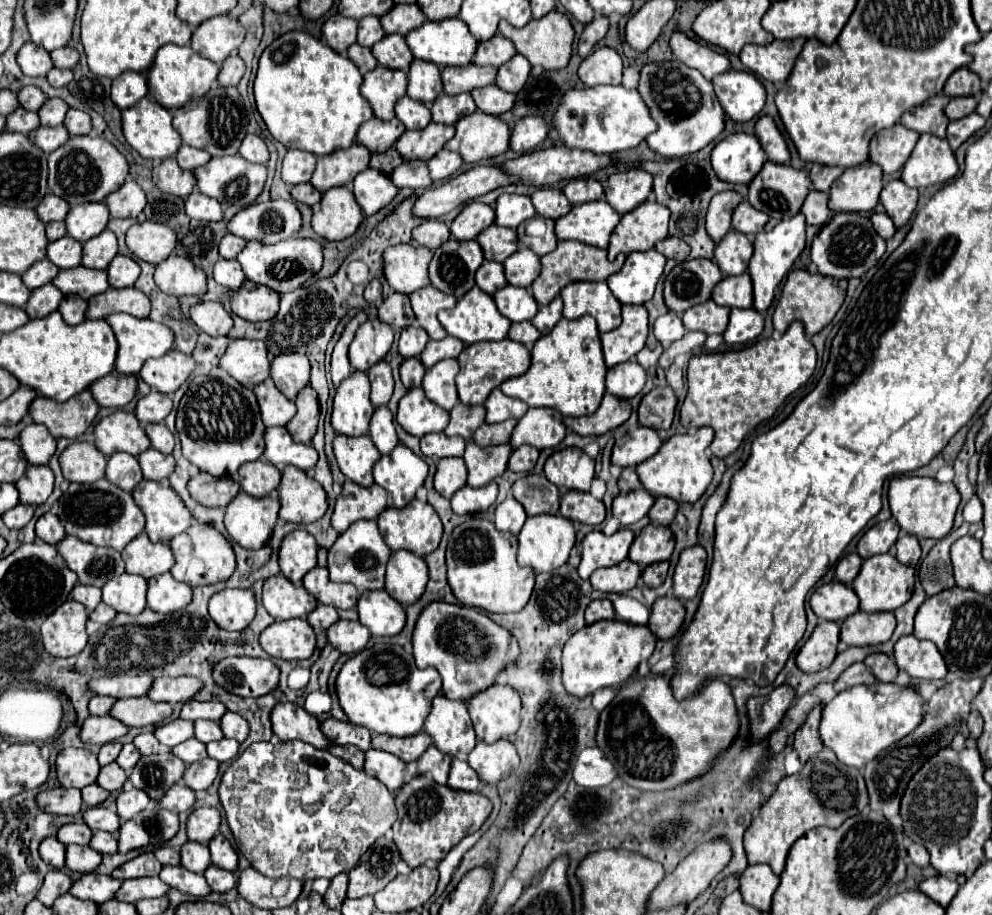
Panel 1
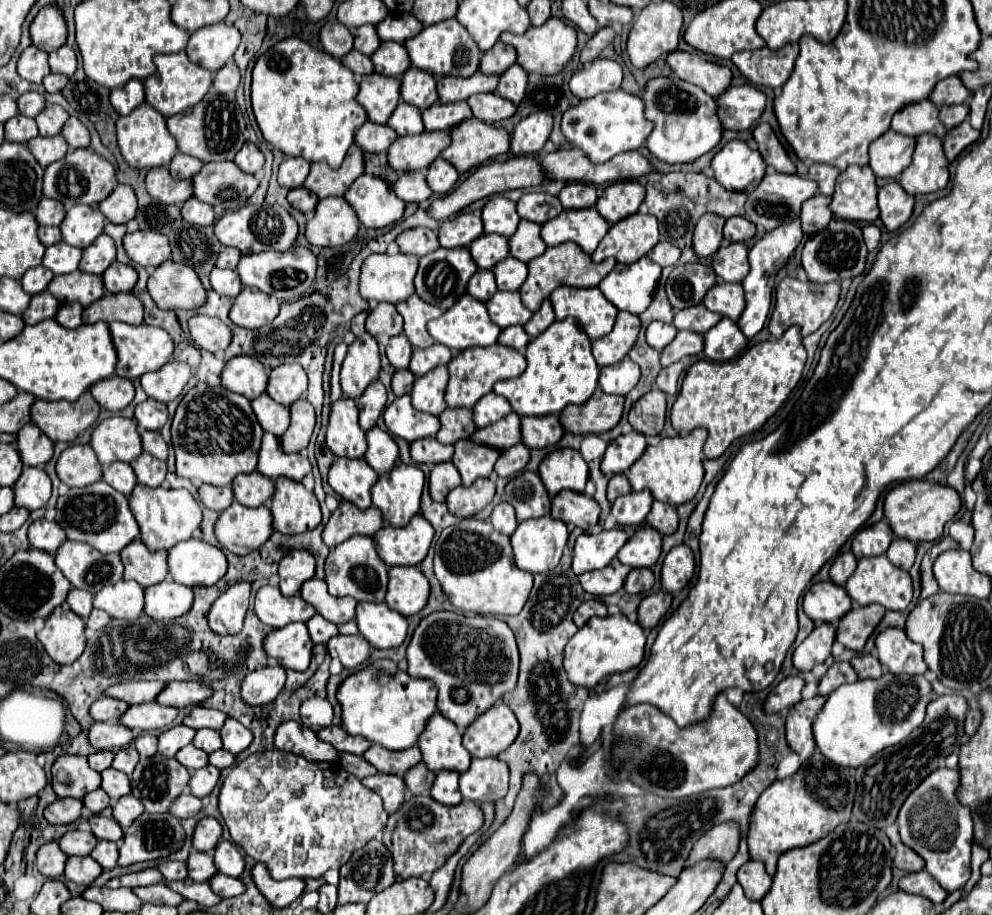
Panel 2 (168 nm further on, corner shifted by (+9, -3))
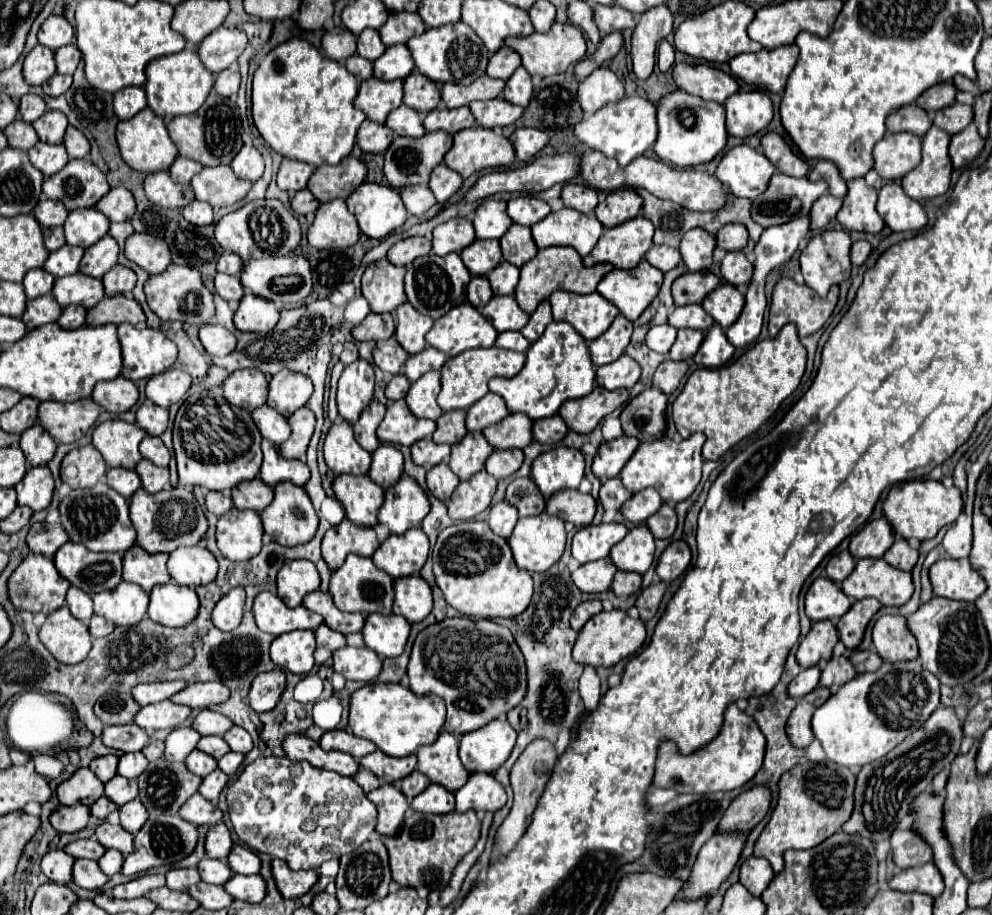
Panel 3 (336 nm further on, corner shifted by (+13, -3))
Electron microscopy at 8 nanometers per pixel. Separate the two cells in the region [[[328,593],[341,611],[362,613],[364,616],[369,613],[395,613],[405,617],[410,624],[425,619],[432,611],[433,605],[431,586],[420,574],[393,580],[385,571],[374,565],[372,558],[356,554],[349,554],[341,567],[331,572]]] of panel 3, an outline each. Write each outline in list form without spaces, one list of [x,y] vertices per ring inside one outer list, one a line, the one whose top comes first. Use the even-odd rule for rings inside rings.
[[[349,554],[341,567],[331,572],[328,593],[333,597],[335,606],[344,612],[357,612],[364,614],[364,616],[369,615],[369,613],[381,613],[381,615],[392,613],[393,579],[374,565],[370,557]]]
[[[420,574],[393,580],[393,589],[392,613],[402,615],[408,623],[420,622],[432,611],[431,586]]]

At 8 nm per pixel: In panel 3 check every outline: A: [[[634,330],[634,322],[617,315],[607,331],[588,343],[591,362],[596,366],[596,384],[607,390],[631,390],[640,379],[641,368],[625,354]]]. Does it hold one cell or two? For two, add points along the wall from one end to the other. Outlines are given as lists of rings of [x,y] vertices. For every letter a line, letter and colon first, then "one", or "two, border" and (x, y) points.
A: two, border (623, 351), (615, 360), (596, 368)

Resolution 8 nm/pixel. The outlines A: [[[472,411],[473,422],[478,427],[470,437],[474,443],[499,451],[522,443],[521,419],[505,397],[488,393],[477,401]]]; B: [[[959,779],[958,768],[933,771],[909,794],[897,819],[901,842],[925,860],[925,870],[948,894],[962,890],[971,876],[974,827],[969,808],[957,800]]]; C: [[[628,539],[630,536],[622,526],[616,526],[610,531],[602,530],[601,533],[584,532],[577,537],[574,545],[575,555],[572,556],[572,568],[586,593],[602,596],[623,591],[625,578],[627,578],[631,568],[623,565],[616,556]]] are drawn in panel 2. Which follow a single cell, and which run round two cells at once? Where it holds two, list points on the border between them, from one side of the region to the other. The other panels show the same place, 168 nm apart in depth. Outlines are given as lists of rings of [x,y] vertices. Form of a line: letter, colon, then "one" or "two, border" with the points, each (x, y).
A: two, border (512, 412), (490, 424), (477, 428)
B: one
C: two, border (615, 558), (601, 568), (582, 572), (578, 576)

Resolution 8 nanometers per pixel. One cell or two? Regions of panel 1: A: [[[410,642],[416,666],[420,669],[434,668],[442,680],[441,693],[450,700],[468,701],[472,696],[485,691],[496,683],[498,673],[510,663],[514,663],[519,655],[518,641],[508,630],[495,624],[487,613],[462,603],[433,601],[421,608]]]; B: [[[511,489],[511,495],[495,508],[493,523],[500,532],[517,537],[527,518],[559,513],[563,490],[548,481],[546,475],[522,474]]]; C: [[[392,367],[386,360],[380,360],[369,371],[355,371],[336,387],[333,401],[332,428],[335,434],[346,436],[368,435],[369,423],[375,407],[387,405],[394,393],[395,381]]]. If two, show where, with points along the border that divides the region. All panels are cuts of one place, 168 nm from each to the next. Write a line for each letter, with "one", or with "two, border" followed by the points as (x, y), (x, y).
A: one
B: two, border (512, 494), (523, 507), (528, 517)
C: two, border (367, 372), (367, 378), (370, 383), (370, 401), (375, 406)

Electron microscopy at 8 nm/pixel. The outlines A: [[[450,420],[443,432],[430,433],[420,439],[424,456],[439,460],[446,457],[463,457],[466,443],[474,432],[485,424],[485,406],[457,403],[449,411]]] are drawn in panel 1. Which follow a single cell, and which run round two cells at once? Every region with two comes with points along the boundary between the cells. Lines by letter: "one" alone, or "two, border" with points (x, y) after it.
A: two, border (443, 430), (448, 436), (460, 436), (467, 442)

